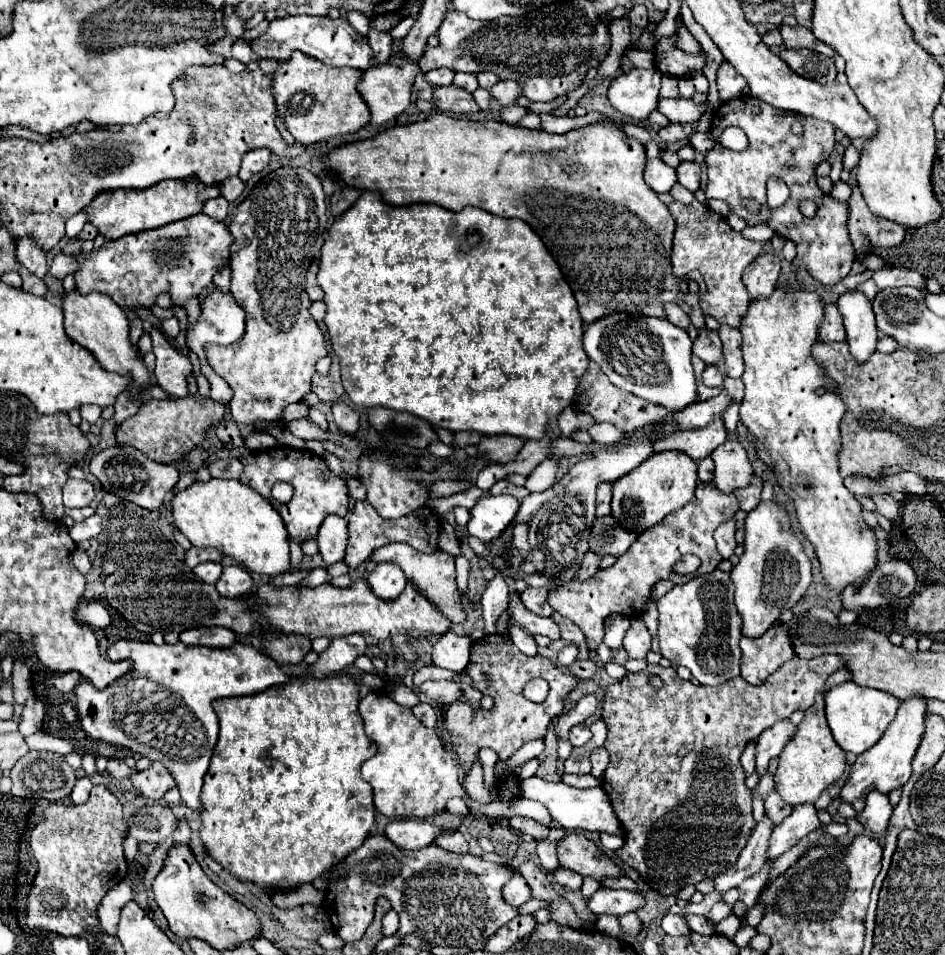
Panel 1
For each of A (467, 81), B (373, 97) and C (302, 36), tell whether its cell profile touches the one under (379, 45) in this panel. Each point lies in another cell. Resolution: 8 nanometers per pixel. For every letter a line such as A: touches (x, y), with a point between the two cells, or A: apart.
A: apart
B: touches (388, 58)
C: touches (371, 50)

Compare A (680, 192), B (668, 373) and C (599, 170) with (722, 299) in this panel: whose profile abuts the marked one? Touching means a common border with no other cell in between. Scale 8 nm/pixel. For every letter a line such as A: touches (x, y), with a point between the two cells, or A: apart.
A: touches (684, 202)
B: apart
C: touches (672, 244)

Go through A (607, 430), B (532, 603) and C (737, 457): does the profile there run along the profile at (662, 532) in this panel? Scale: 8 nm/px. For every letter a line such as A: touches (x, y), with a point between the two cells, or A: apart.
A: apart
B: touches (548, 602)
C: touches (720, 490)

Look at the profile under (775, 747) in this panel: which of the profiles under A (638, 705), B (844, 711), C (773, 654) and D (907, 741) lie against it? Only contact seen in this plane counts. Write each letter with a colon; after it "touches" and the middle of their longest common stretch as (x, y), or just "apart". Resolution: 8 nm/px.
A: touches (771, 725)
B: apart
C: apart
D: apart

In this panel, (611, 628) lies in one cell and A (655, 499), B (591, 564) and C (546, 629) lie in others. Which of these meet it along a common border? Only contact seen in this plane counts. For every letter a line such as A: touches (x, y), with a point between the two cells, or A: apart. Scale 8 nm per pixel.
A: apart
B: apart
C: apart

